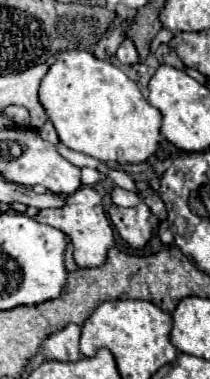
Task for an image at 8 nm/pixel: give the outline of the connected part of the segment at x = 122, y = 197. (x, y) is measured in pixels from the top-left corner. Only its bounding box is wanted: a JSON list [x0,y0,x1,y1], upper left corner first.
[110,187,142,205]

